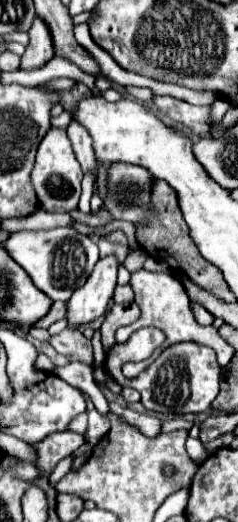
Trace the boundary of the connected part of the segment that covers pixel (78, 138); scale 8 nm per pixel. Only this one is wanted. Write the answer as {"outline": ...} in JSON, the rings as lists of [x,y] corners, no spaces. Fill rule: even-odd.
{"outline":[[[72,120],[66,132],[68,132],[68,138],[72,142],[72,148],[76,152],[76,158],[80,162],[84,174],[90,174],[96,180],[98,178],[98,168],[96,168],[98,164],[96,164],[96,156],[92,150],[92,140],[90,140],[88,130]]]}

